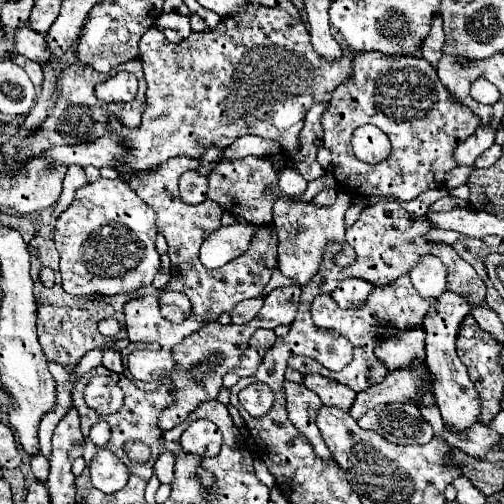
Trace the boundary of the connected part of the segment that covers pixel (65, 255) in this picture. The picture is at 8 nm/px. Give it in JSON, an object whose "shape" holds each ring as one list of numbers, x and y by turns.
{"shape":[[99,178,91,184,81,186,75,192,69,208,59,216,53,232,57,252,61,256,61,288,69,294,89,296,103,294,115,296,121,292,133,292,145,284,151,284,159,272,159,252,155,250,155,212,149,208,121,178,105,180]]}

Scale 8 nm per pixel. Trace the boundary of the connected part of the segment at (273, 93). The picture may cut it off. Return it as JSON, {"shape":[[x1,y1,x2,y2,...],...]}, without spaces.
{"shape":[[249,4,245,8,239,8,237,14,233,14,231,18,221,18,221,22,213,28,213,30,205,30,205,32,193,32,189,38,185,38,181,44,171,44,163,32,155,30,155,28,149,28,145,32,145,36,141,38,139,42,139,48,141,48,141,62,143,62,143,72,145,72,145,80,147,80,147,106,145,106,145,112,143,112,143,118,141,118,141,124,139,128,125,128,119,120,115,120,115,116,109,118,109,130,95,140,95,146,53,146,49,152,43,154,45,160,49,162,61,162,61,164,77,164,81,168,85,166,95,166,95,168,117,168,117,166,131,166,131,170,151,170,159,164,163,164,165,160,173,158,173,156,189,156,189,158,195,158,195,160,201,160,201,156,205,154,207,148,211,146,217,146,217,148,227,148,233,144,235,138,239,136,245,136,245,134,253,134,253,136,261,136,261,138,269,138,269,140,275,140,281,144,283,150,287,152,295,152,297,150,297,140,299,140,299,132,303,128,303,120,305,120,305,112,313,106,313,104,319,104,319,102,329,102,331,100,331,94,333,90,347,82,353,74,353,58,355,58,355,52,351,52,349,56,343,54,341,60,321,60,321,56,317,56,317,52,313,52,313,46,311,46,311,40,309,40,309,30,307,30,307,24,301,20,301,18,293,18,289,16,289,12,281,12,279,8,265,8,265,6,259,6,259,4]]}

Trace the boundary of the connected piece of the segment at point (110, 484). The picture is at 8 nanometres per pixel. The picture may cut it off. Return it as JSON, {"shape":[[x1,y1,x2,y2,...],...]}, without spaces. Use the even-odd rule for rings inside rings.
{"shape":[[101,449,90,464,90,478,95,488,103,490,105,494,113,494,125,486,129,469,111,451]]}

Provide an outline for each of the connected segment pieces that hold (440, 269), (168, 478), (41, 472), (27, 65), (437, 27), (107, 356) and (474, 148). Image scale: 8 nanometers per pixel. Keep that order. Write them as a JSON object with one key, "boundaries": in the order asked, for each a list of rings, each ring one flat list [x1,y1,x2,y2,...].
{"boundaries":[[[433,254,425,256,425,260,419,260,417,266,409,272,409,276,415,290,425,298,437,298,439,294,443,294,447,284,445,266]],[[163,452,157,462,155,462,155,476,165,482,165,484,171,484,173,482,173,466,175,466,175,456,173,452]],[[37,454,31,458,31,470,35,474,35,478,39,482,45,482,47,480,47,474,49,474,49,460,43,456,43,454]],[[13,54,13,56,9,56,9,58,11,58,15,64,19,64,19,66,25,68,25,72,27,72,27,76,31,78,33,84,41,84,41,82,43,82,43,68,41,68,41,64,31,62,31,60,27,60,27,58,19,56,19,54]],[[437,12,437,14,433,16,431,30,429,30,429,34,427,34,425,42,423,42,423,48,421,48,423,58,435,67,437,66,437,62,439,62,439,58,443,56,443,52,441,52,443,42,445,42,445,34,443,34,443,20,441,20,441,14]],[[105,350,105,352,103,352,103,366,105,366,109,372,123,372,121,354,119,354,117,350]],[[479,126,463,144,459,144,455,148,455,160,459,166,473,166,473,162,487,150,493,146,495,140,495,132,493,128,485,128]]]}

